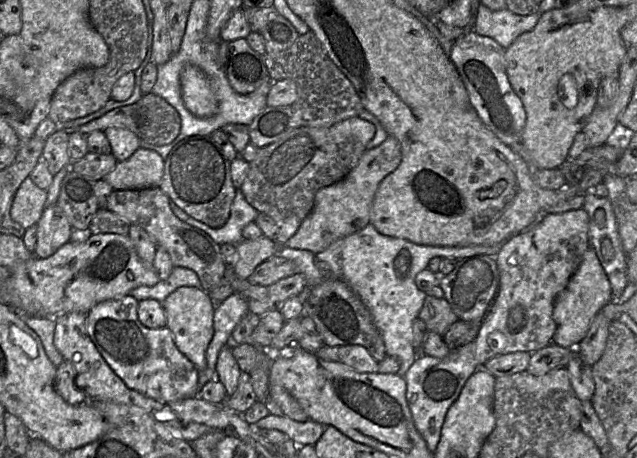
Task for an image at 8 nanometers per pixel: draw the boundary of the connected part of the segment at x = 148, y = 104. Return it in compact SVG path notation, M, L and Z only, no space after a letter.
M150 92L143 94L137 102L131 105L115 108L103 116L75 128L75 130L66 131L69 134L71 131L77 131L87 135L92 131L104 132L109 127L127 128L134 132L140 140L152 145L163 146L173 142L179 135L180 118L176 109L170 103L153 92Z

